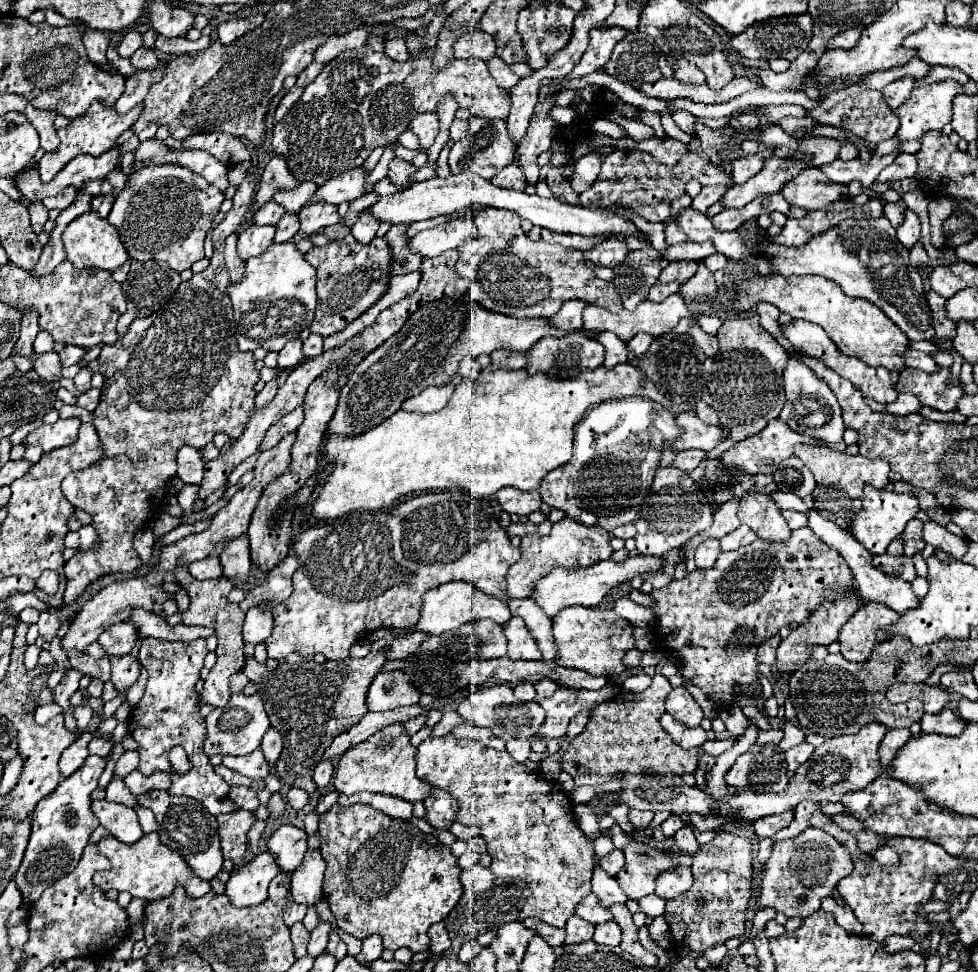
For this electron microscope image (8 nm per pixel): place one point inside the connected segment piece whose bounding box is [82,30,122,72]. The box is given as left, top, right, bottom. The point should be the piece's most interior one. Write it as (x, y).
(96, 43)

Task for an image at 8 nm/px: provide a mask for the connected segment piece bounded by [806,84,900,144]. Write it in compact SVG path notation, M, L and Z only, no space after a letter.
M852 86L852 88L844 88L844 90L836 90L828 96L822 98L822 102L806 112L808 118L812 118L818 124L828 124L828 126L838 126L838 128L846 128L850 130L854 136L866 140L866 142L882 142L882 140L890 140L898 126L900 120L894 114L894 110L886 104L882 92L872 90L872 88L864 88L864 86Z

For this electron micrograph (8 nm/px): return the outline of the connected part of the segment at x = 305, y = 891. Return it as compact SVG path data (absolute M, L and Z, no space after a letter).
M308 848L304 864L290 876L292 878L292 898L298 904L314 906L322 900L322 880L324 880L326 862L318 848Z

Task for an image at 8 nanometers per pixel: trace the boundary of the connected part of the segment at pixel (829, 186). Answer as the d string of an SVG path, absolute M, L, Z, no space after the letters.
M808 168L802 170L794 180L784 184L782 194L792 206L818 210L832 202L844 200L848 196L848 190L844 184L830 182L818 168Z

